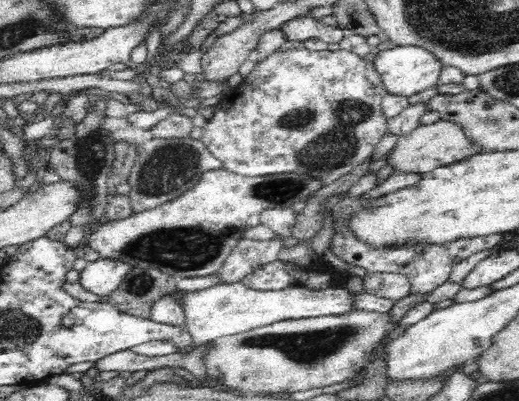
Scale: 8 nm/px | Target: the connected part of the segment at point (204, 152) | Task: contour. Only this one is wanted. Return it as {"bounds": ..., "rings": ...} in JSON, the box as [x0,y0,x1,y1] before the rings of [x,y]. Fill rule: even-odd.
{"bounds":[126,135,224,212],"rings":[[[190,135],[182,138],[153,137],[136,147],[137,153],[126,178],[131,186],[132,208],[136,212],[182,197],[202,181],[206,172],[220,170],[224,166],[202,139],[197,140]]]}

